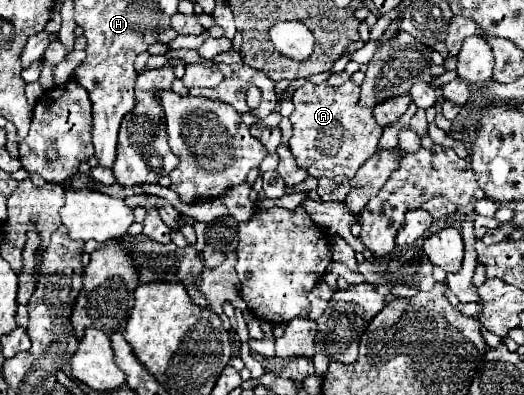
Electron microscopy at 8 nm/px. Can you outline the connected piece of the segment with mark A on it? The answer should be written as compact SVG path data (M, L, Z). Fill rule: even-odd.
M305 82L293 92L295 112L291 114L293 136L289 148L297 160L297 166L307 170L311 178L335 178L339 174L353 178L357 168L373 156L383 128L373 120L373 112L357 106L359 84L345 82L341 86L329 86L327 82L313 86ZM325 144L337 144L337 148L325 148Z

